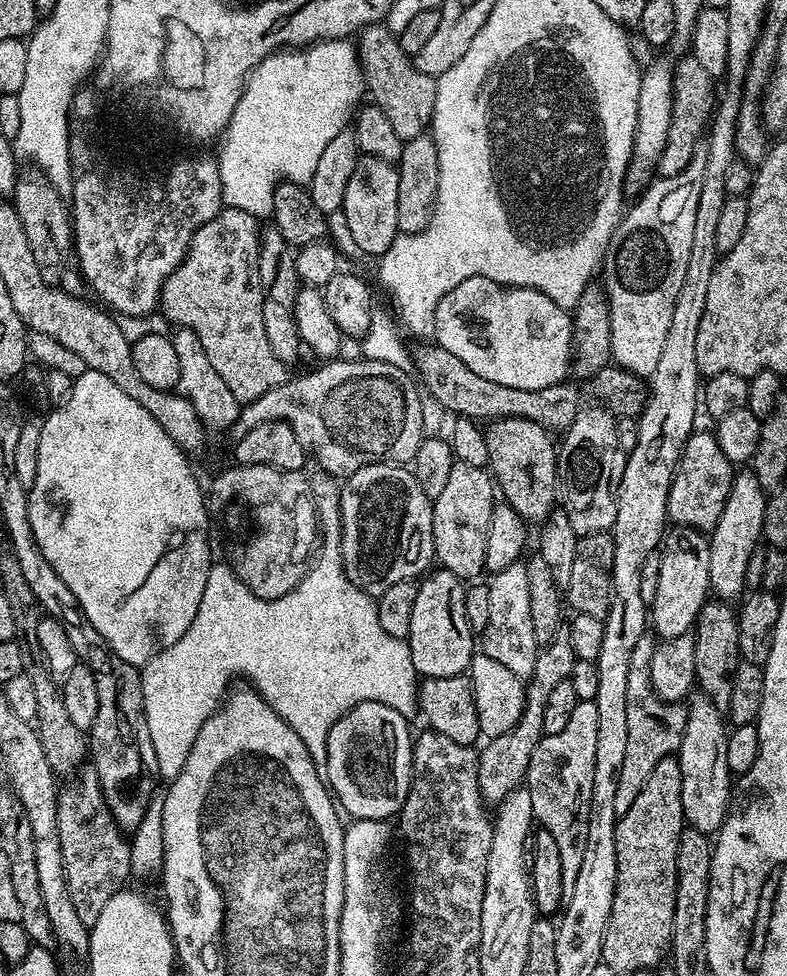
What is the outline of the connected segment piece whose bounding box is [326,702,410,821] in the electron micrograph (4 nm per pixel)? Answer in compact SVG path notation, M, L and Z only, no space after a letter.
M362 702L358 706L351 708L347 714L340 717L338 722L334 722L334 726L327 736L328 745L326 747L326 772L328 773L328 780L332 783L332 788L336 791L336 796L340 799L340 804L349 812L350 817L356 820L386 820L388 819L384 812L390 813L393 817L393 808L400 804L401 797L404 796L405 785L408 785L408 747L407 741L404 739L404 760L400 760L396 776L392 776L392 782L388 782L388 790L384 790L384 794L376 794L376 796L362 796L350 776L348 770L342 770L346 766L336 766L336 762L344 762L350 754L350 747L363 743L367 732L396 732L399 734L399 739L403 739L403 733L410 728L409 721L402 714L398 714L390 706L386 706L382 702Z

